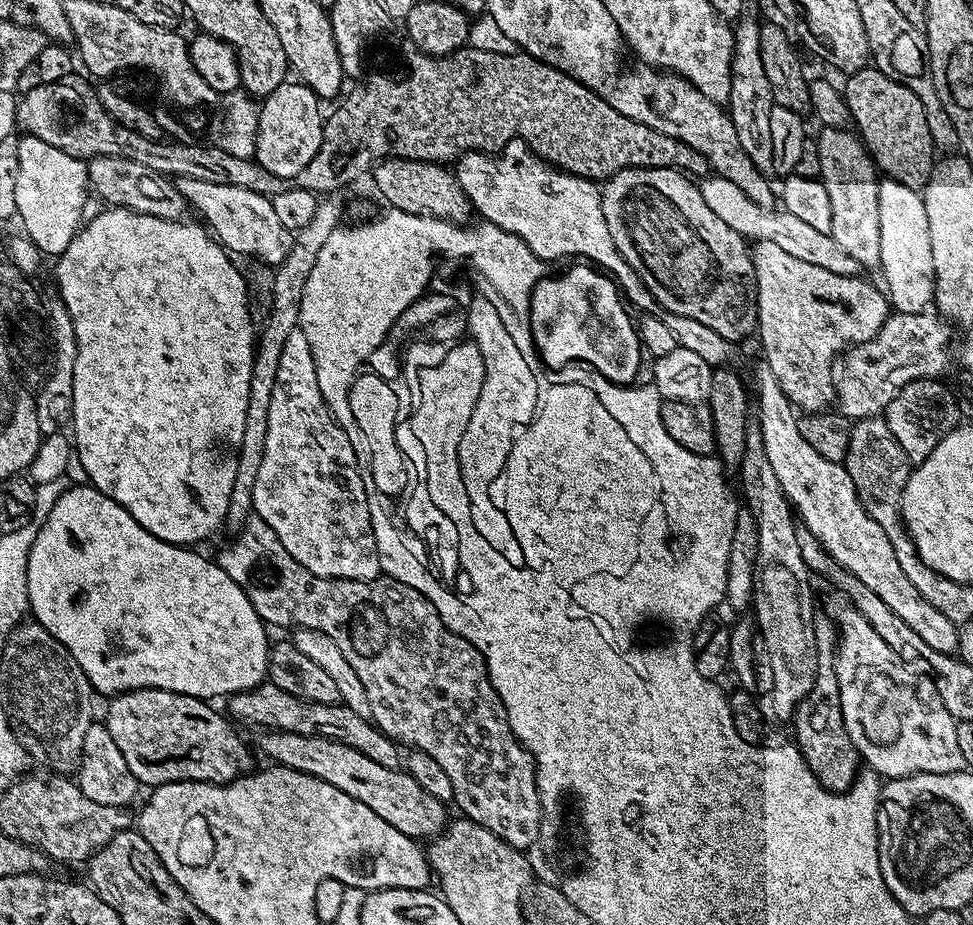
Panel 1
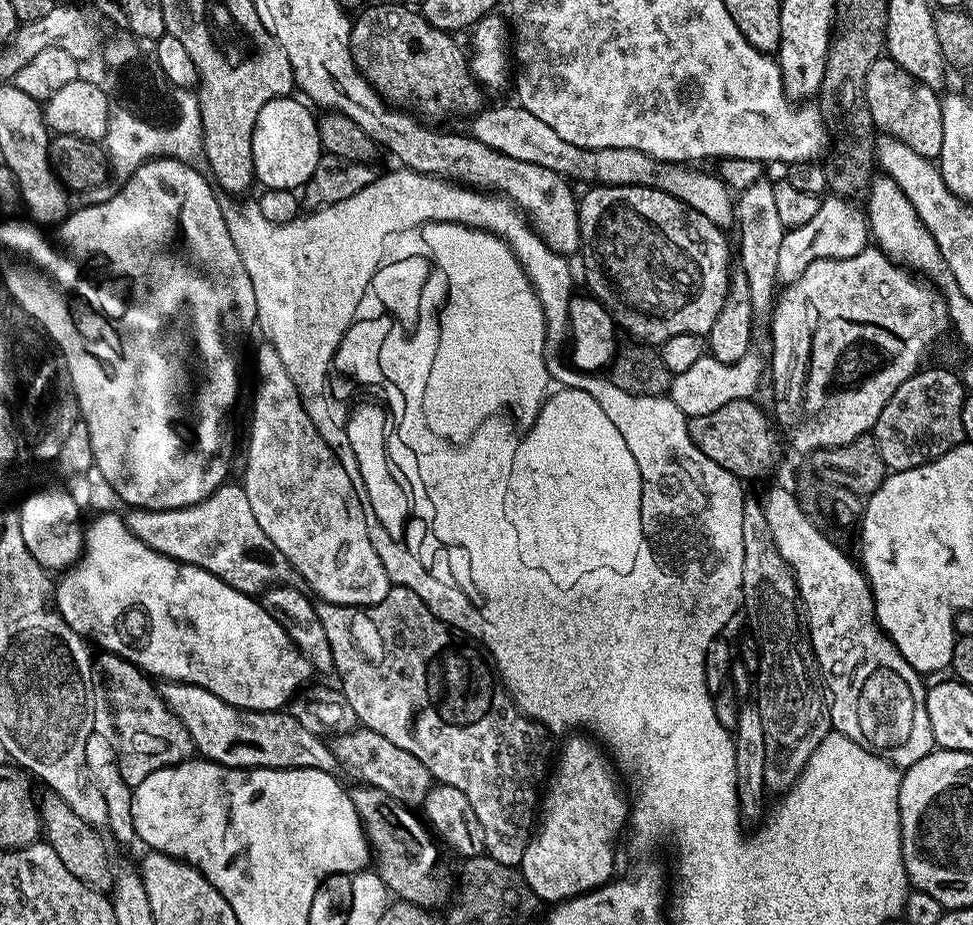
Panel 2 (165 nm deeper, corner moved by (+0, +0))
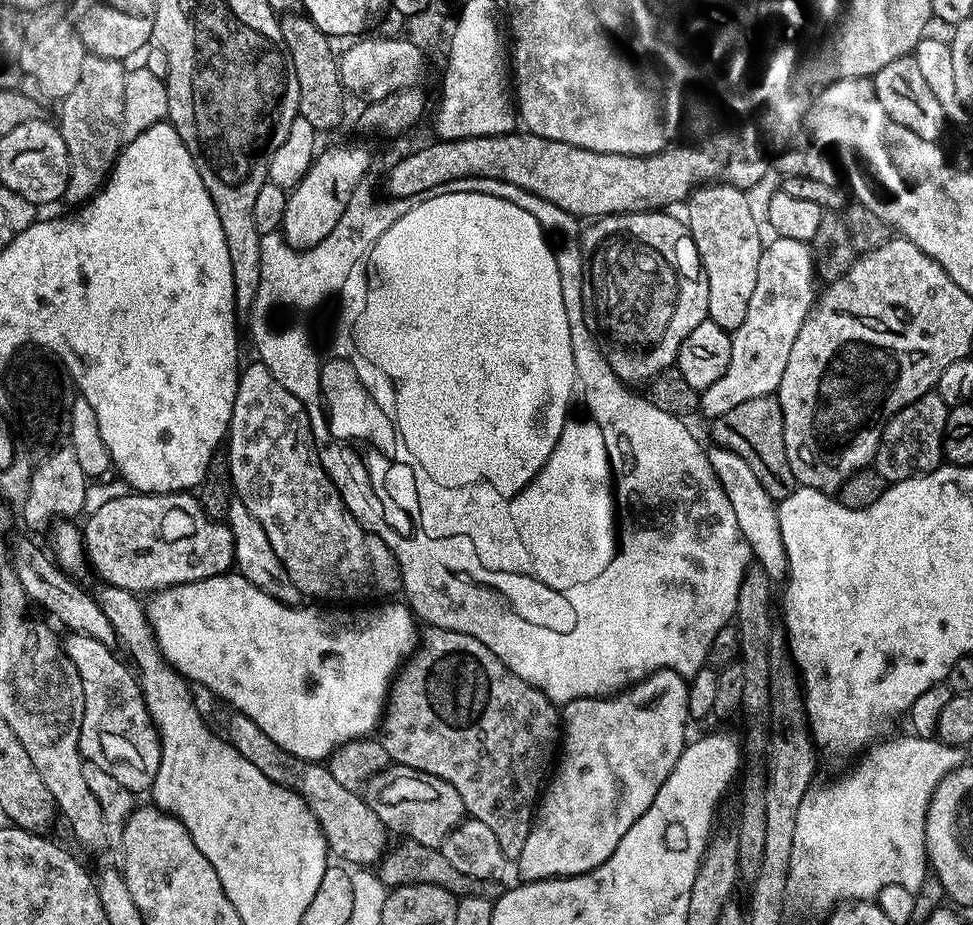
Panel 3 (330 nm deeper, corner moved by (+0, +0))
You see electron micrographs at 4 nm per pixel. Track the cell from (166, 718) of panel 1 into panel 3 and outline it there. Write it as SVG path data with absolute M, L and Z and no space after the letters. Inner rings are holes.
M74 632L65 635L62 643L74 670L78 670L78 678L82 678L84 713L80 755L87 763L102 766L106 774L122 782L122 786L133 794L147 793L158 774L160 736L148 713L135 671L123 659L120 661L109 645L89 636Z

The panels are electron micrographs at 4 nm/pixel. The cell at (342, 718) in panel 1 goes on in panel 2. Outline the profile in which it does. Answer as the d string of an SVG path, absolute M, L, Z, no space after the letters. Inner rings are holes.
M357 726L350 732L333 735L330 740L332 753L341 769L353 772L361 785L382 790L390 798L409 806L423 805L426 794L433 786L432 775L414 754L394 746L394 742L382 738L382 734L374 734L374 730Z

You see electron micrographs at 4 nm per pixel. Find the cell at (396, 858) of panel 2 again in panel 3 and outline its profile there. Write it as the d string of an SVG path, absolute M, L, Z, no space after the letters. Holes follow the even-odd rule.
M237 710L225 713L219 725L224 739L234 746L234 750L238 750L238 754L242 754L242 758L250 758L250 762L254 762L254 766L258 766L258 770L262 770L262 774L266 774L273 785L282 784L285 788L291 788L307 802L333 857L341 856L345 860L341 861L348 866L379 865L389 847L390 833L384 827L382 818L374 814L367 799L357 792L346 790L346 786L340 785L323 763L313 759L303 760L282 750L282 746L278 746L274 738L266 738L256 723L246 718L246 714Z

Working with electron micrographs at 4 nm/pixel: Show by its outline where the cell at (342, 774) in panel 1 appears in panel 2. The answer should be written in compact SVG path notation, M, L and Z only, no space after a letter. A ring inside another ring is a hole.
M165 679L158 691L169 710L182 722L182 726L186 726L195 751L205 760L213 760L231 768L313 768L323 772L337 771L338 763L332 753L331 743L323 735L302 726L302 722L298 722L291 711L260 712L256 708L239 708L230 702L222 702L222 698L218 698L218 694L210 694L210 690L202 690L200 684L187 684L177 680Z

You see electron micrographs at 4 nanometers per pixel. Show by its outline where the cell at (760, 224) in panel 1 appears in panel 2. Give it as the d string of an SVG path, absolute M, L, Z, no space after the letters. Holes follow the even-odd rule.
M511 103L504 104L501 108L485 107L475 113L469 119L472 121L466 128L467 135L474 137L478 142L486 142L486 146L502 154L510 154L510 158L518 158L518 162L534 162L538 166L546 166L573 181L592 180L588 182L595 182L597 185L647 184L650 188L661 188L666 194L686 202L686 206L698 210L698 214L710 218L710 222L714 222L720 228L731 229L731 224L733 227L738 216L734 207L734 196L719 175L710 176L706 172L698 172L694 166L666 164L647 156L642 150L579 148L563 140L555 130L550 130L546 122L534 118L530 110L520 107L519 103Z

